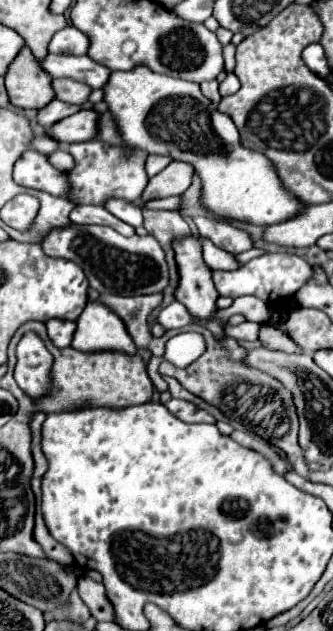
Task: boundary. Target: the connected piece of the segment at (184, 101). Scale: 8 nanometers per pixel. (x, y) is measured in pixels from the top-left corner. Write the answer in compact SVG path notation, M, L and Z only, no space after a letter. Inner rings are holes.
M142 64L126 72L112 72L102 92L124 148L192 164L202 180L200 202L216 218L236 218L258 226L272 226L298 216L306 206L282 184L274 164L262 152L242 144L232 118L218 112L200 92L198 84L152 72Z

